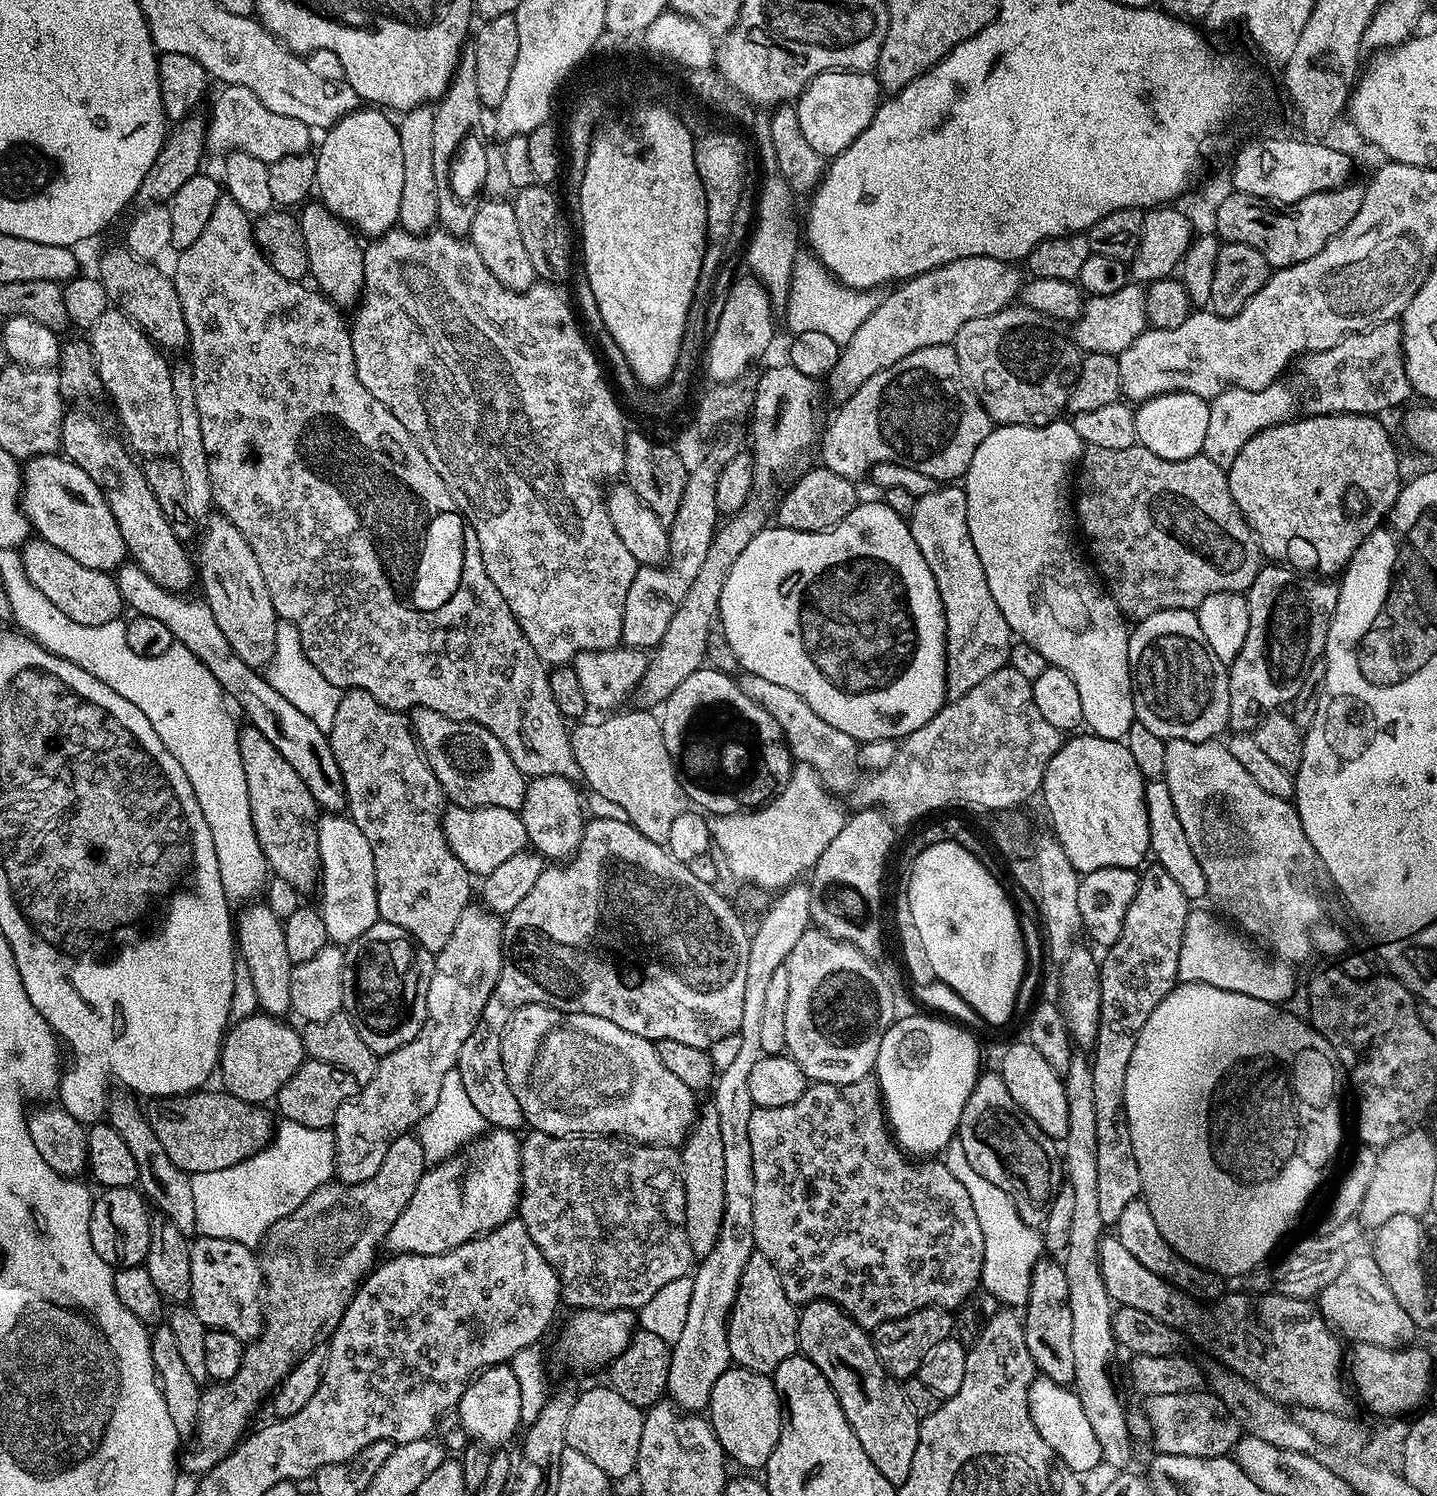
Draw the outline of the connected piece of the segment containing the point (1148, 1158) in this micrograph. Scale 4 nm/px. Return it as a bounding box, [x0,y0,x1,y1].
[1124,983,1346,1278]

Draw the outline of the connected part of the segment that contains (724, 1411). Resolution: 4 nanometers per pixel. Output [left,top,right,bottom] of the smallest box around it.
[706,1366,780,1469]

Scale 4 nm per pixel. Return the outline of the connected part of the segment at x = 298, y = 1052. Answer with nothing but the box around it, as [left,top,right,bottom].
[218,1014,306,1105]

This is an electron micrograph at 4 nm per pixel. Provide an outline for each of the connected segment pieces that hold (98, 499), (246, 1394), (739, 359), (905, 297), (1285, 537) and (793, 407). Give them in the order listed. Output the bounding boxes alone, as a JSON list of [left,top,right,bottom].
[[22,454,128,574],[182,1134,425,1474],[706,274,772,382],[826,256,1022,402],[1226,412,1402,578],[634,362,822,710]]

